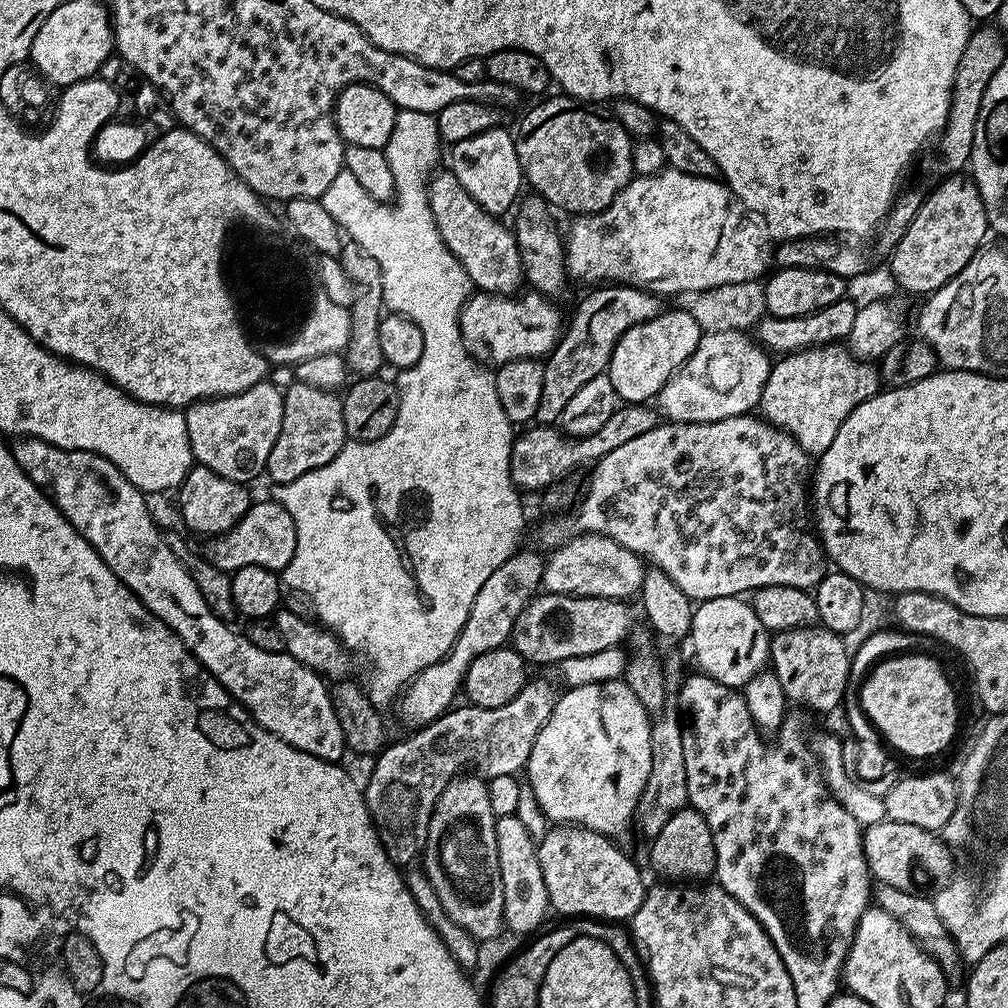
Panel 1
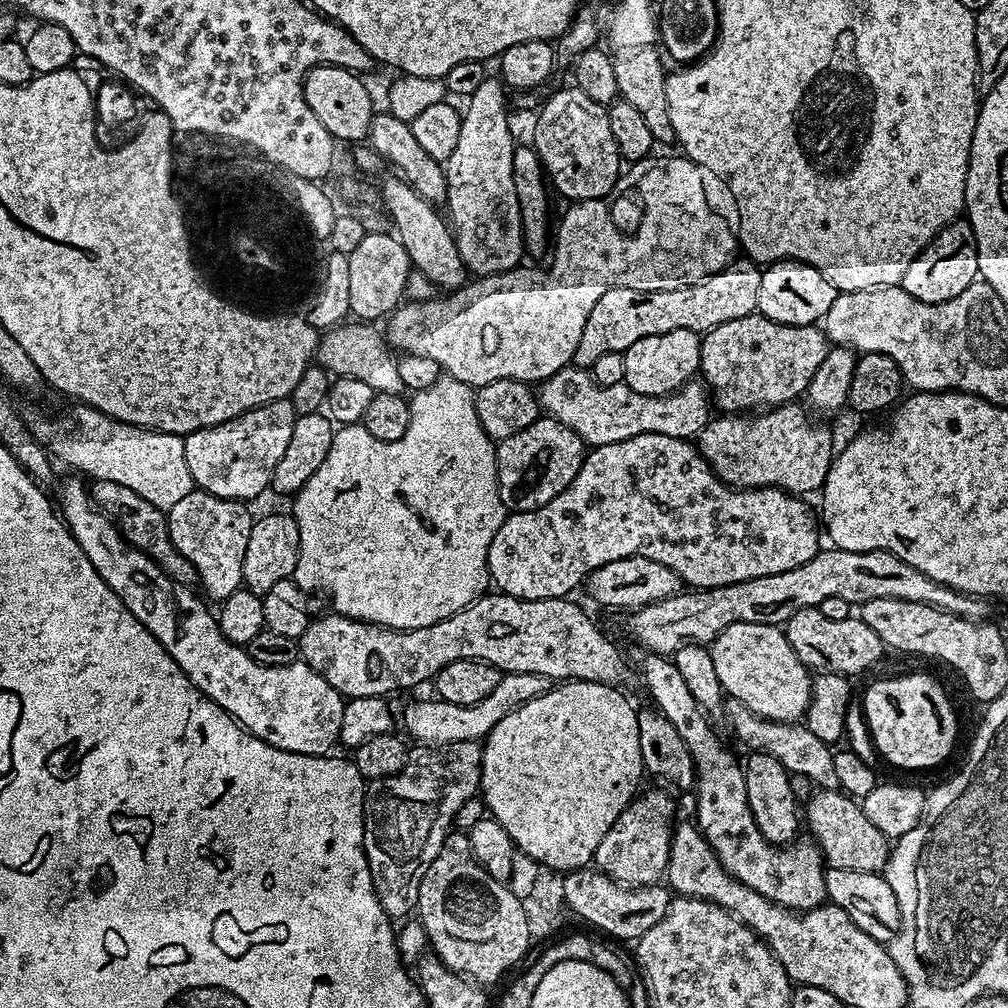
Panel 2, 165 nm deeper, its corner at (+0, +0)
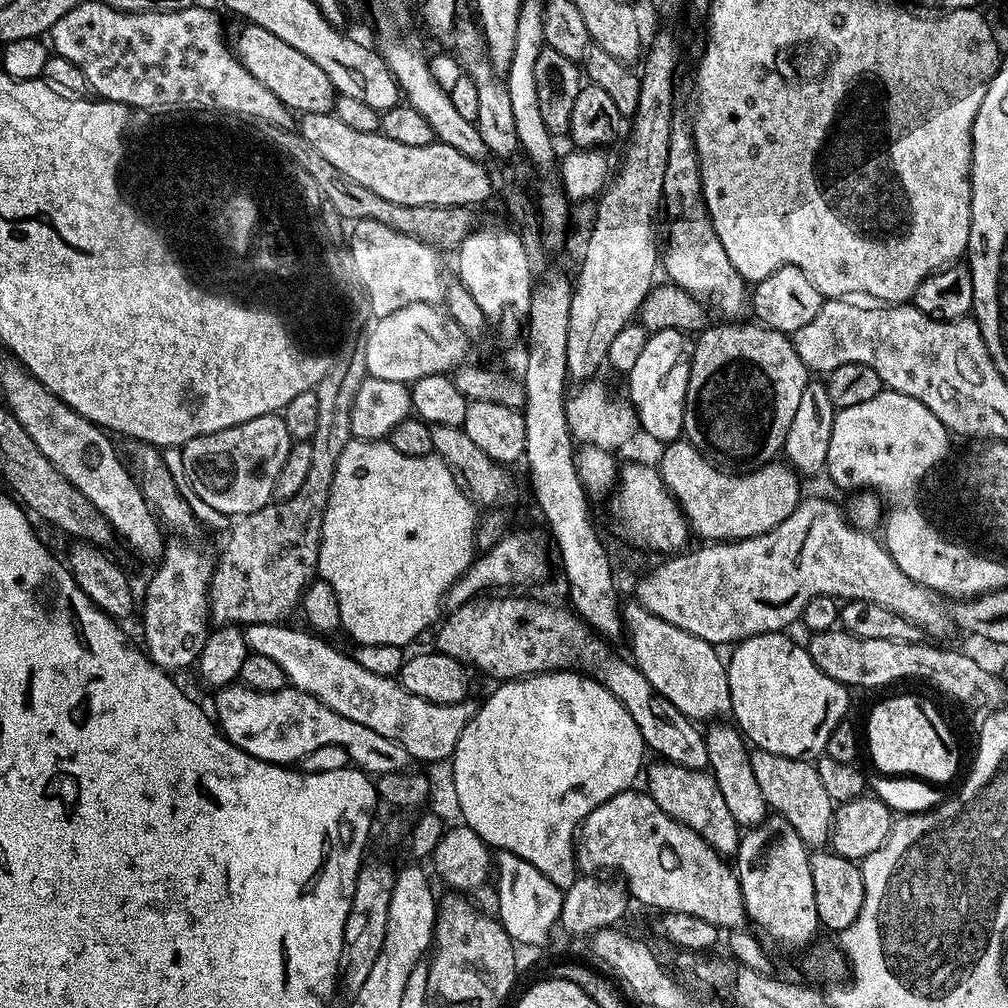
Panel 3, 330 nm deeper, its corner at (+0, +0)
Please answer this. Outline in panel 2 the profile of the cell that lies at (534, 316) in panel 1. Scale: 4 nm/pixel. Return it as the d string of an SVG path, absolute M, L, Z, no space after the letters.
M683 154L677 156L664 156L661 160L653 159L651 162L636 162L632 168L623 173L620 179L612 187L609 196L603 196L600 200L577 200L567 205L564 217L560 220L560 226L554 230L554 247L551 249L552 265L545 276L524 276L523 267L514 268L510 272L499 272L493 276L482 276L447 293L445 300L433 298L425 301L409 301L399 305L395 312L387 319L388 326L384 328L384 334L388 344L403 355L434 358L438 366L447 375L458 378L464 384L472 385L473 389L486 386L490 382L499 380L523 380L525 382L543 382L550 379L558 370L569 367L572 364L574 354L578 350L578 341L582 338L582 330L586 326L586 318L590 310L594 310L594 302L606 294L611 288L629 288L630 290L642 290L643 292L657 292L658 290L678 290L691 284L702 282L714 274L718 274L723 268L733 263L738 252L738 232L732 224L719 212L712 208L712 200L708 197L708 184L706 173L702 166L698 166L693 160L689 160Z

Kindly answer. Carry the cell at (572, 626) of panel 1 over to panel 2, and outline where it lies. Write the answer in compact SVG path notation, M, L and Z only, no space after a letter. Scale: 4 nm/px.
M835 546L825 547L816 553L810 562L802 562L802 566L794 566L794 570L786 570L782 574L766 574L762 578L750 578L746 582L734 582L730 586L721 588L705 588L703 590L682 590L666 600L659 600L656 604L647 604L644 608L635 609L628 620L628 632L641 644L648 654L655 654L665 658L671 657L686 644L710 646L726 630L726 626L740 622L754 624L774 624L783 626L798 610L803 608L819 608L826 598L842 598L849 606L859 606L876 598L896 598L903 602L918 602L967 620L984 622L989 619L987 599L978 596L967 596L964 592L956 592L953 588L942 586L932 578L926 578L914 566L902 562L894 554L886 550L873 552L851 552Z

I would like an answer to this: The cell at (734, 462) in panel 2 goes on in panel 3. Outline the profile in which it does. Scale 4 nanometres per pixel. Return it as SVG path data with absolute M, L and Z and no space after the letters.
M686 438L670 440L663 445L658 467L660 477L677 506L688 519L689 529L704 542L745 540L766 534L778 526L800 505L801 477L787 462L773 462L753 472L735 473L710 463Z

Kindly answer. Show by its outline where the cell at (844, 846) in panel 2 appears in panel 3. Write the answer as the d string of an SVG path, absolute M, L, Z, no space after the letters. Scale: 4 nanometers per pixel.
M756 748L752 752L750 766L754 769L754 779L758 782L762 790L762 798L766 798L769 809L775 815L784 818L797 831L798 837L809 849L823 849L829 843L832 834L834 805L830 794L826 794L818 778L815 763L807 759L795 760L770 754L766 750Z

